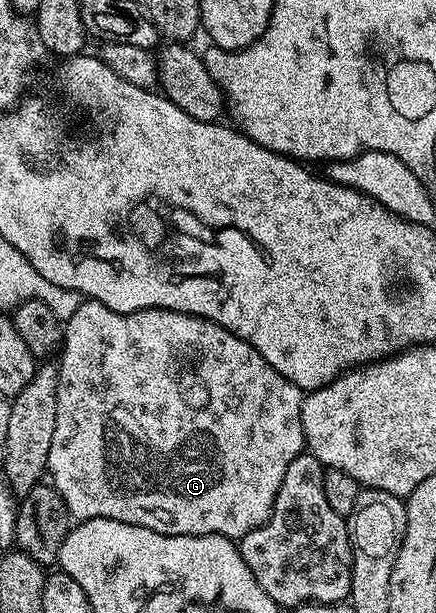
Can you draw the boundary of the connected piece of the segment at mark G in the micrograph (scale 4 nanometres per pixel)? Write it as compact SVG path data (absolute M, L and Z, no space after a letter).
M84 299L77 306L77 314L65 321L59 358L57 427L53 429L53 446L49 446L47 472L50 483L59 492L76 521L109 518L133 526L145 526L166 536L227 536L238 542L271 517L277 490L281 490L289 462L293 462L293 458L305 450L301 426L301 406L305 393L302 388L277 374L277 370L273 370L273 366L269 366L269 362L265 362L265 358L261 358L261 354L257 354L249 342L200 316L164 308L118 312L109 310L109 306L96 300Z

